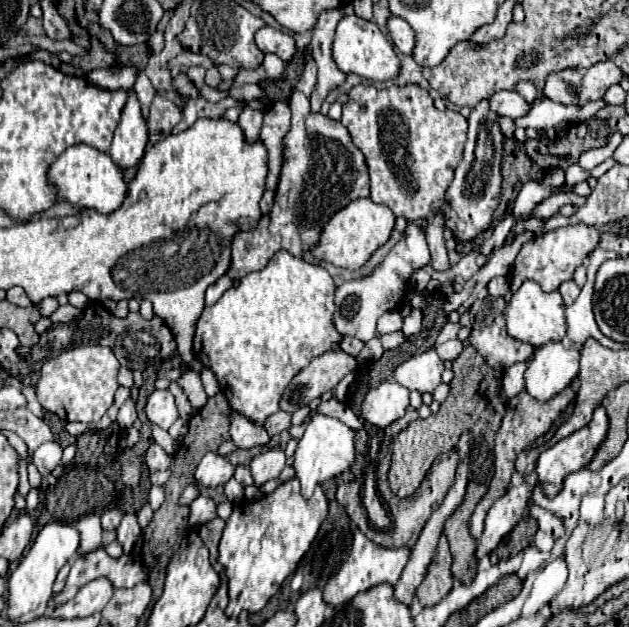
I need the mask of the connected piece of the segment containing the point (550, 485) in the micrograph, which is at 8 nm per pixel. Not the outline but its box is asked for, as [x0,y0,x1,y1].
[536,407,608,497]

